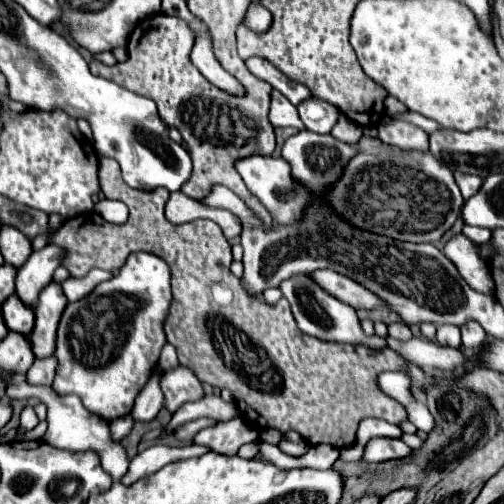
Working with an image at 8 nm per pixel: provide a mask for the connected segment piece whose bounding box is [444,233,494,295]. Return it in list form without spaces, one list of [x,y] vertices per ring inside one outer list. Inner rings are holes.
[[[462,233],[452,237],[444,247],[444,255],[458,267],[460,275],[474,291],[484,295],[494,293],[494,281],[488,263],[478,257],[478,253],[474,251],[474,243],[468,237],[464,237]]]

